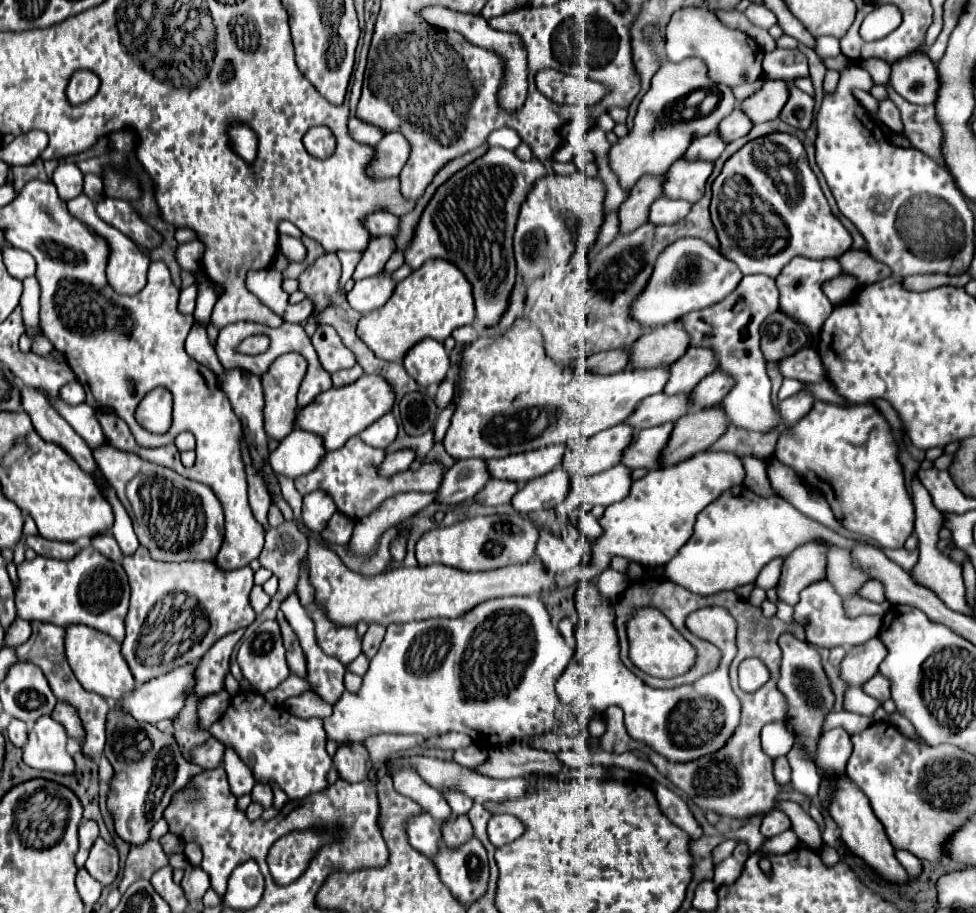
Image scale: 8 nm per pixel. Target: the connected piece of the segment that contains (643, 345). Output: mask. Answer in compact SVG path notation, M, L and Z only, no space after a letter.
M676 321L656 327L650 333L644 333L630 347L630 365L638 369L670 365L670 361L678 361L688 349L688 333L676 325Z

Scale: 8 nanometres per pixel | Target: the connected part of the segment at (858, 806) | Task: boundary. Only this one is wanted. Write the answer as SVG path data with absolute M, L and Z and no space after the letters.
M848 775L836 777L832 781L832 785L834 785L834 791L830 797L828 813L838 823L840 831L842 831L842 841L848 845L848 849L854 855L858 855L860 859L864 859L884 879L888 879L892 883L906 883L908 875L906 875L904 867L898 863L898 859L894 857L894 847L890 845L880 821L876 821L876 815L872 813L872 807L868 805L868 799L864 797L864 793L860 793L860 789L856 789L856 785L852 785Z

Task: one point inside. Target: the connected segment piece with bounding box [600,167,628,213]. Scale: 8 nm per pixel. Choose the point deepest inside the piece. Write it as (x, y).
(615, 198)

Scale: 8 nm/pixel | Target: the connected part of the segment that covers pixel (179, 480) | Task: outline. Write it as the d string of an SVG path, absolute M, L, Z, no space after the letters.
M104 443L92 449L96 465L126 507L140 545L158 561L214 561L224 535L224 511L210 487Z

